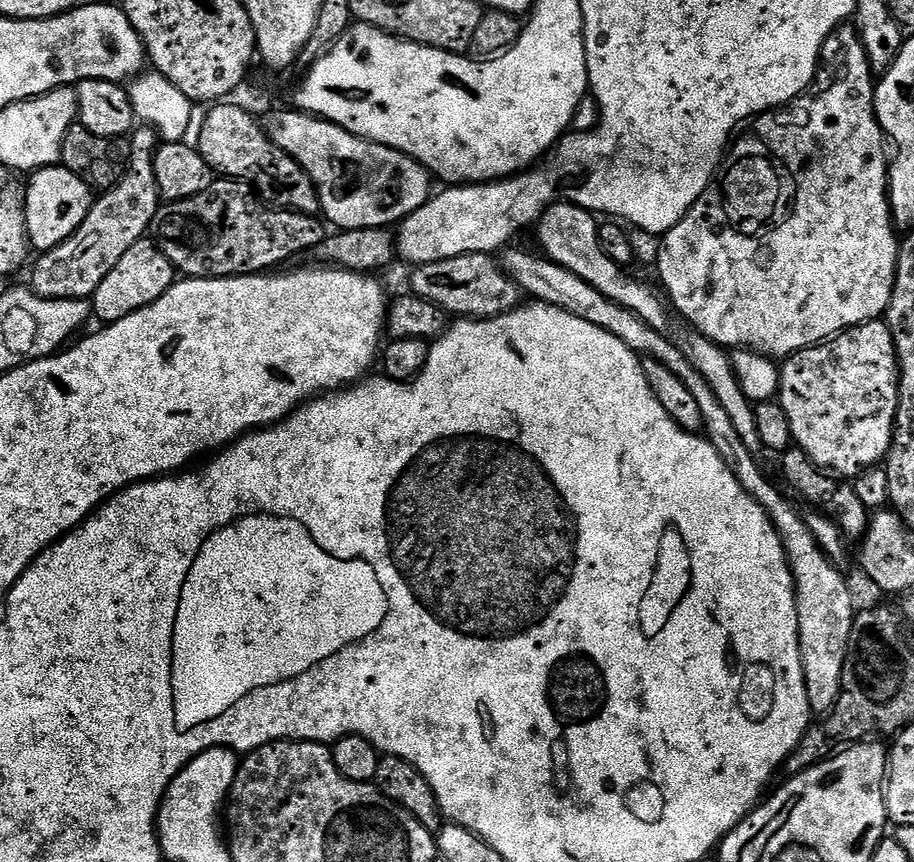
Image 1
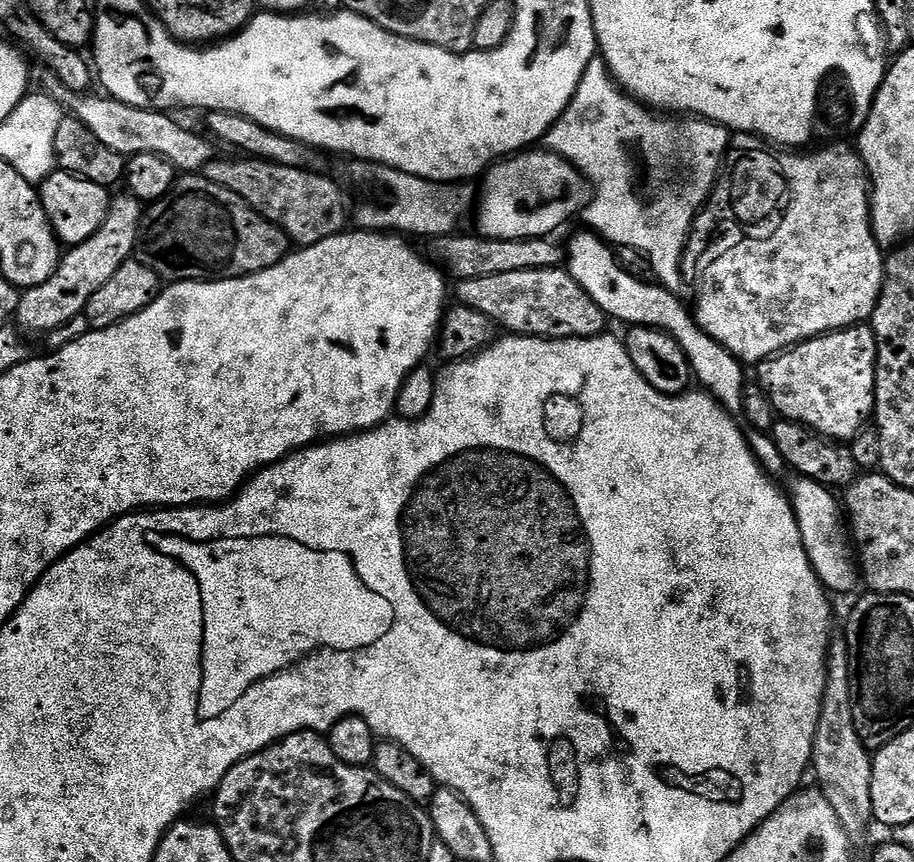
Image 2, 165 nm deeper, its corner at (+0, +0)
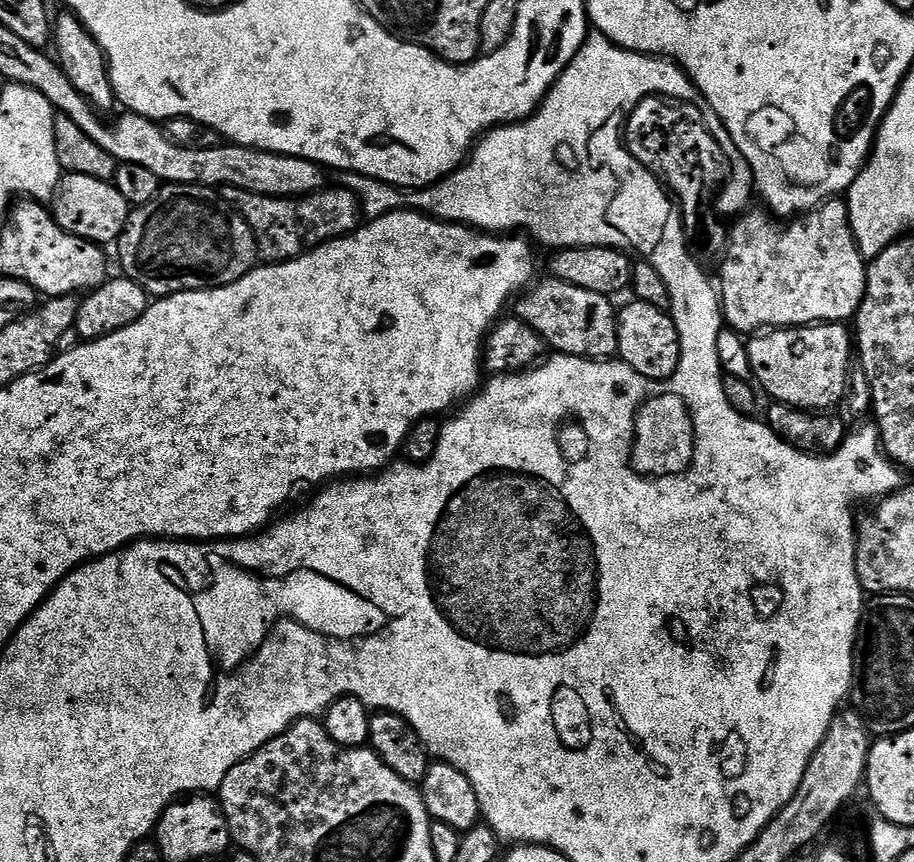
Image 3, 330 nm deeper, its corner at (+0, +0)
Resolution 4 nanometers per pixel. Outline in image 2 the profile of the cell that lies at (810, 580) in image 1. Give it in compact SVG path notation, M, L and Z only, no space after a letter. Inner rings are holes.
M836 638L828 646L828 673L826 690L818 714L818 730L814 734L811 771L816 771L819 791L830 802L834 814L842 822L849 837L857 838L864 827L873 823L872 799L872 756L870 749L858 738L854 726L854 706L850 702L850 666L848 665L848 641ZM837 639L837 640L836 640Z

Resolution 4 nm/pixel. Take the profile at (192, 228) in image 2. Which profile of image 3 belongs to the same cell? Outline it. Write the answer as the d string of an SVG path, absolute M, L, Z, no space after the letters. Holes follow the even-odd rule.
M164 184L149 204L144 204L129 215L128 225L118 241L119 248L123 275L138 282L138 286L147 290L152 298L233 284L257 267L261 259L254 234L243 216L220 197L217 189L203 188L201 184Z

